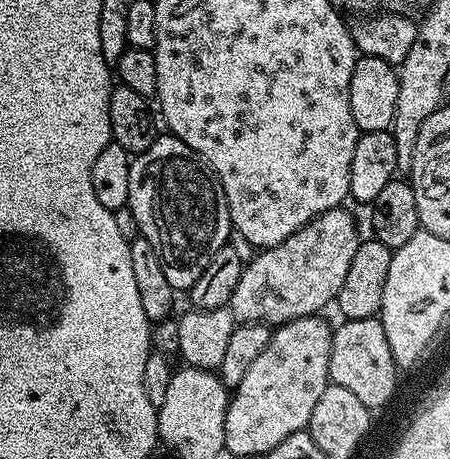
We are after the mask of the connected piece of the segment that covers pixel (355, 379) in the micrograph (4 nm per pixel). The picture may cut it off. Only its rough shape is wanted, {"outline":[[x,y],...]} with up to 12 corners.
{"outline":[[381,318],[330,337],[330,383],[390,407],[399,382]]}

